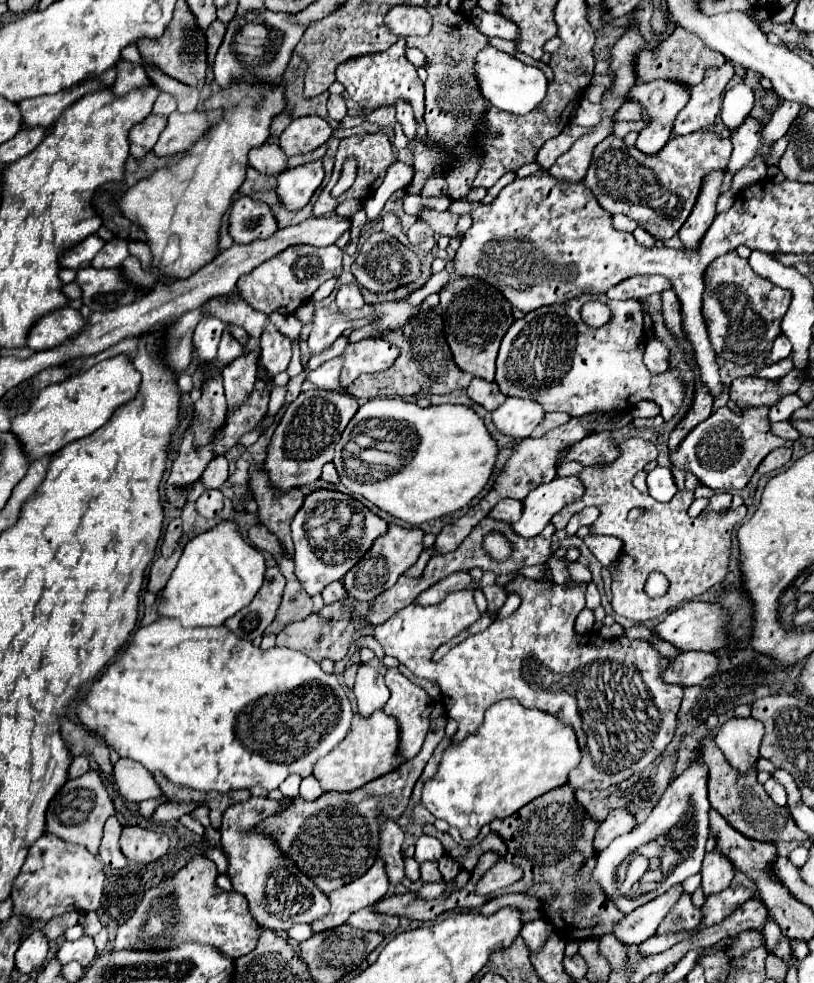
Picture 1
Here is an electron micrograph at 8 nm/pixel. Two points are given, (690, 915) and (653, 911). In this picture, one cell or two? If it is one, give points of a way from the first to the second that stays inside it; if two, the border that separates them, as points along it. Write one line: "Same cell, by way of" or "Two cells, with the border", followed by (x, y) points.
Two cells, with the border (657, 933), (664, 918), (669, 916), (670, 910), (674, 908), (678, 900), (685, 893)

